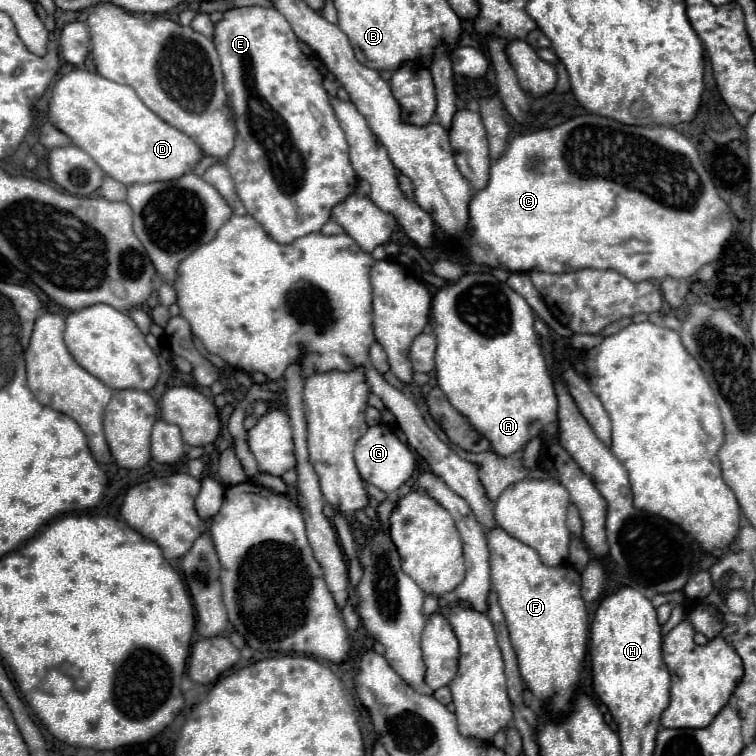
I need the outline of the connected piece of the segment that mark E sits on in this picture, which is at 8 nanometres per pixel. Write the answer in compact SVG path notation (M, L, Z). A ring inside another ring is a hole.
M234 7L224 11L222 19L214 25L214 45L236 121L236 145L226 157L226 167L236 183L242 205L278 243L292 243L298 237L320 231L322 225L330 221L332 205L352 195L358 183L348 159L344 131L322 85L322 75L310 59L302 55L290 23L272 7Z

